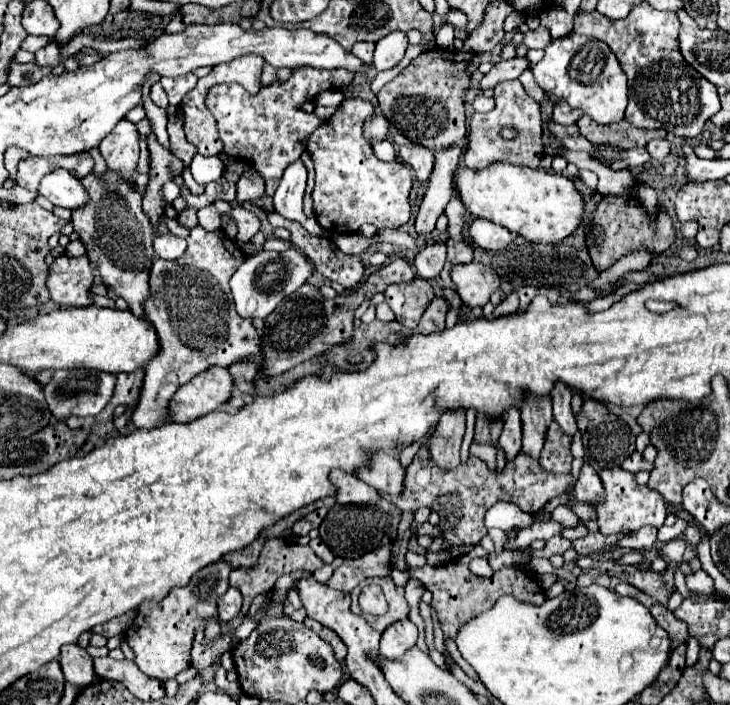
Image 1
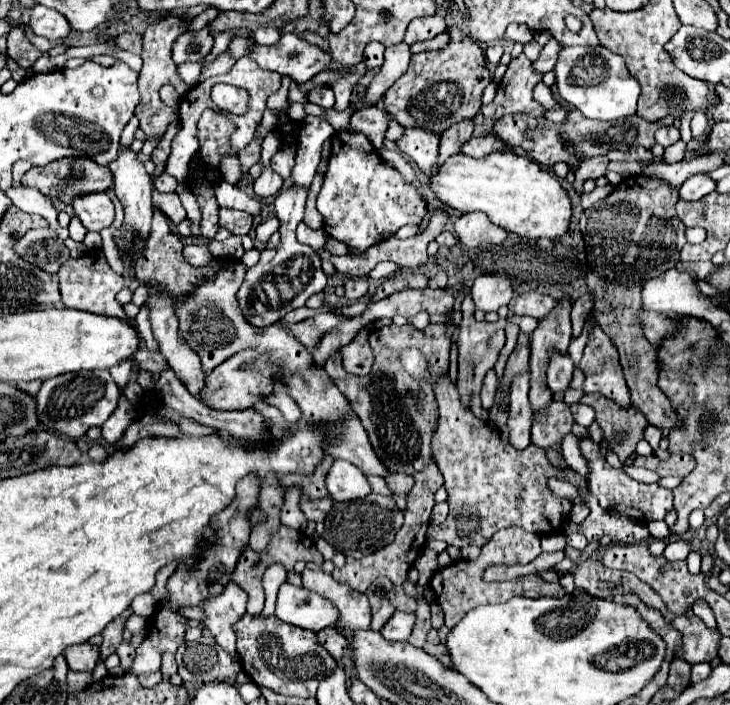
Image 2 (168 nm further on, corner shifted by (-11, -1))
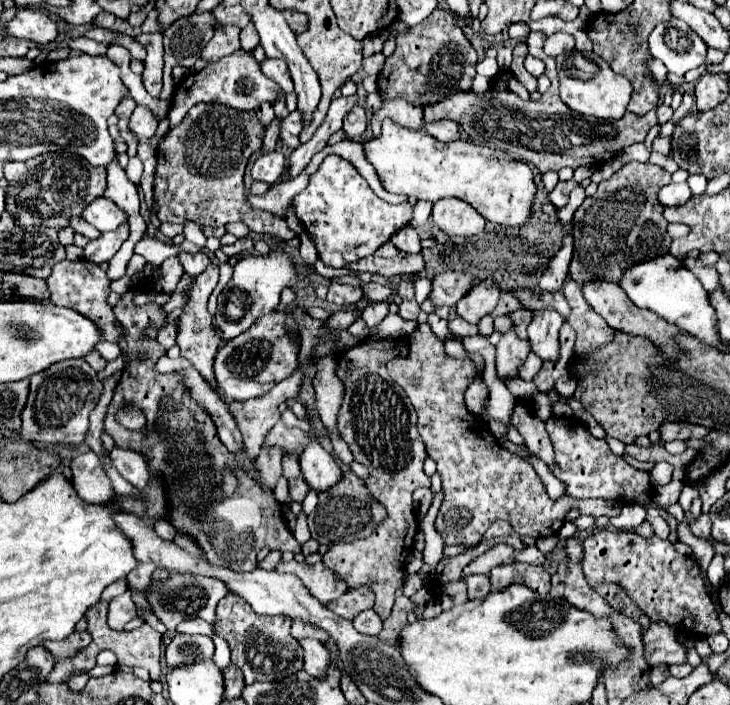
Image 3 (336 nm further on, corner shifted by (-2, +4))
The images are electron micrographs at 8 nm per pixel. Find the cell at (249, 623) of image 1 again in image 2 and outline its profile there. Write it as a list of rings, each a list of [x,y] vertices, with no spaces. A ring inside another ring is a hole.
[[[280,563],[268,567],[262,577],[262,585],[265,592],[265,604],[261,614],[263,616],[274,615],[277,593],[280,585],[287,579],[287,571]]]

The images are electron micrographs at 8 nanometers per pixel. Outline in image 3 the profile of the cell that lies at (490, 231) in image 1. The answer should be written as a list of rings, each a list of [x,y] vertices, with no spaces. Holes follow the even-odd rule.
[[[440,200],[434,204],[432,222],[450,238],[478,236],[486,228],[486,218],[462,200]]]

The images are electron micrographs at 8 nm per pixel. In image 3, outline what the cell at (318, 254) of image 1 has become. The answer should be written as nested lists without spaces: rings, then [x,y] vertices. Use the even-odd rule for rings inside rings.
[[[330,284],[328,288],[328,300],[334,304],[356,304],[360,302],[364,296],[360,286],[352,286],[352,284]]]

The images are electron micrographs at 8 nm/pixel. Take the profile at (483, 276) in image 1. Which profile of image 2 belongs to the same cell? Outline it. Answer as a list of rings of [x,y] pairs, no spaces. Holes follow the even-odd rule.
[[[481,275],[473,283],[471,297],[477,309],[491,313],[511,303],[513,287],[511,287],[511,281],[503,275]]]

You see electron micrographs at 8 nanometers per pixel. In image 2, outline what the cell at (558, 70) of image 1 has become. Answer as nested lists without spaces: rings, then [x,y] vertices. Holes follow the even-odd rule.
[[[565,47],[559,53],[555,67],[557,87],[565,101],[579,109],[589,119],[611,121],[635,115],[639,99],[639,83],[629,75],[623,57],[605,47]]]

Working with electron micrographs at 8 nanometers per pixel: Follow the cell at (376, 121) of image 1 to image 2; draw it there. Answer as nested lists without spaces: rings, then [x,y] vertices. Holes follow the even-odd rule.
[[[367,107],[367,109],[361,109],[359,113],[353,113],[351,131],[363,133],[371,141],[371,145],[375,149],[379,149],[385,139],[387,123],[389,123],[387,111],[383,111],[379,107]]]

